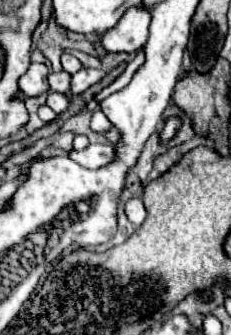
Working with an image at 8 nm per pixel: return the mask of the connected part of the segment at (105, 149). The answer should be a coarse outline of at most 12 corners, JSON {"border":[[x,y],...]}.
{"border":[[88,144],[68,156],[84,168],[100,168],[114,158],[110,144]]}

